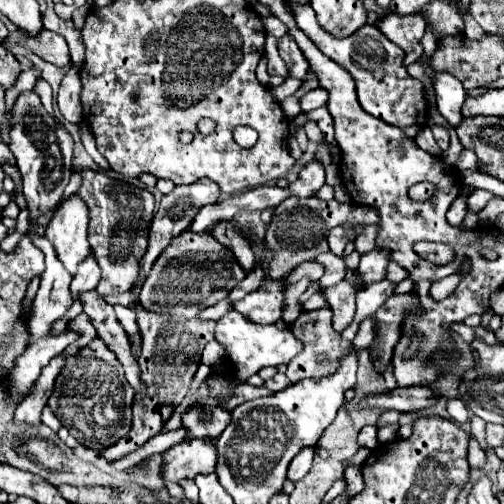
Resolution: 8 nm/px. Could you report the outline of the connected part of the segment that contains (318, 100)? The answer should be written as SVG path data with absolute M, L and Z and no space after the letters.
M321 87L307 91L299 99L299 105L301 105L301 111L313 111L317 107L323 107L325 105L325 91L321 91Z

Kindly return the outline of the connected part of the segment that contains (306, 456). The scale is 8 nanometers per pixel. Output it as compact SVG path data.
M305 447L305 451L301 451L301 455L297 455L297 459L293 459L293 463L289 465L289 475L287 477L291 481L303 479L313 465L313 457L315 457L315 447Z

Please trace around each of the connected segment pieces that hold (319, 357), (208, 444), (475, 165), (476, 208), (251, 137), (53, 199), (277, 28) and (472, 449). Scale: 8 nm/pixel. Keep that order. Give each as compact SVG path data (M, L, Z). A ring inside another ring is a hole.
M323 307L316 310L304 310L295 323L289 325L289 329L293 331L293 335L302 341L303 351L293 358L293 363L287 365L285 375L297 383L305 377L315 377L319 379L319 375L315 375L317 371L325 371L329 375L329 371L333 371L333 367L337 367L337 359L341 359L341 355L345 355L345 351L349 351L349 341L343 341L339 333L335 333L332 327L333 312L329 307Z
M187 439L163 453L165 477L177 483L197 473L213 473L217 467L217 447L213 439Z
M463 149L461 155L459 155L459 161L457 161L457 169L459 171L465 171L465 169L473 169L473 171L481 171L481 163L477 159L477 155L469 149Z
M476 189L467 198L467 210L479 213L488 203L489 199L493 197L496 197L496 195L487 190Z
M237 126L233 130L233 137L241 147L249 149L257 142L258 133L249 126Z
M23 91L13 105L13 143L9 149L13 151L23 177L23 195L29 215L37 217L53 211L63 197L63 189L67 187L73 173L73 139L67 131L55 125L35 91Z
M273 15L263 18L263 25L266 33L275 36L277 39L280 39L287 33L286 25Z
M471 437L471 445L469 445L469 465L473 469L483 469L487 457L485 457L485 451L479 447L479 443L475 441L475 437Z

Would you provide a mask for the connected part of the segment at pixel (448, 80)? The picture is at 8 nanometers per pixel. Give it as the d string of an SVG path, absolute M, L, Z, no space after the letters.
M435 71L433 87L437 93L439 113L449 121L451 127L457 127L457 123L461 123L461 99L465 99L461 81L447 71Z

